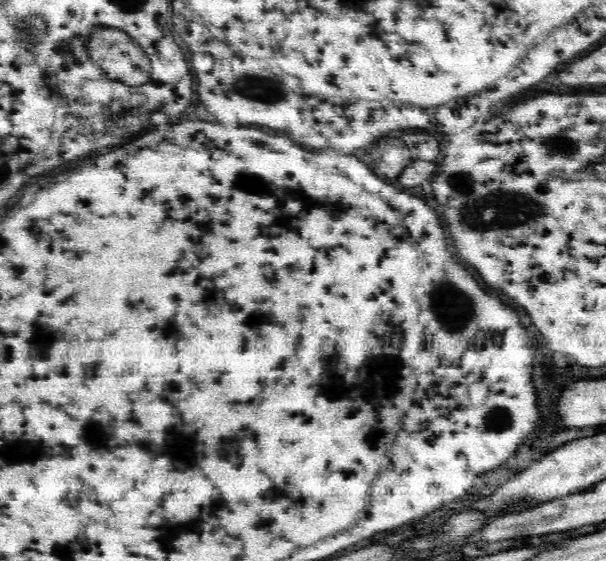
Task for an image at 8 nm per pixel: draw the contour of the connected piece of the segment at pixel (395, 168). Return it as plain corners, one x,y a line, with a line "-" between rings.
382,145
370,151
370,157
374,159
376,171
388,177
398,177
404,167
412,163
410,151
404,145

